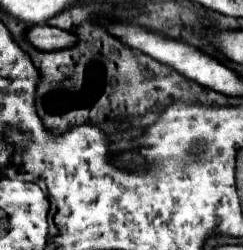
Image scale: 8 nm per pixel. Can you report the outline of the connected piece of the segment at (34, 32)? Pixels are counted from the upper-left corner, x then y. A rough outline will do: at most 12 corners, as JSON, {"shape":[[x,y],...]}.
{"shape":[[48,24],[30,26],[26,38],[38,50],[76,44],[74,34]]}

